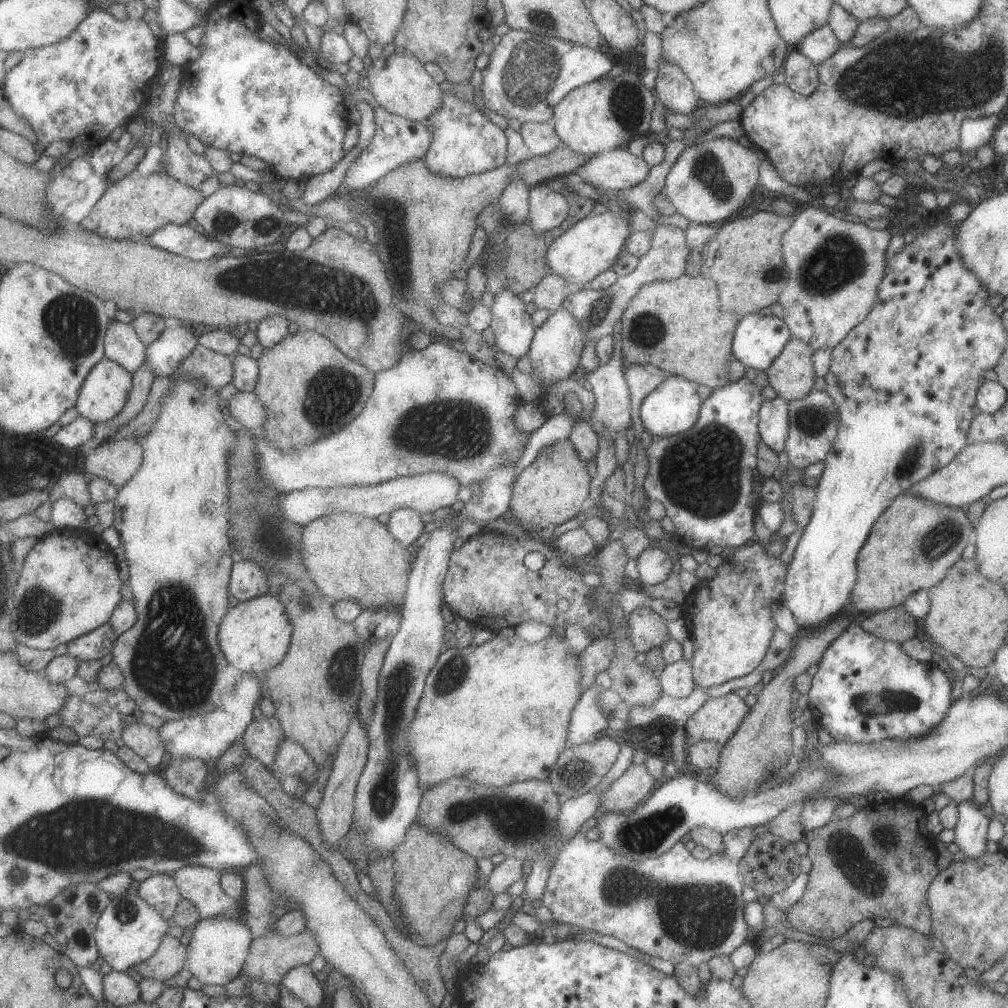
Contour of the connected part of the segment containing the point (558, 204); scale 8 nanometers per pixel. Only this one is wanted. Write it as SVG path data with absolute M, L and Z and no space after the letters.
M547 184L532 187L530 193L530 220L532 227L537 231L549 231L561 227L569 217L569 202L561 192L552 190Z

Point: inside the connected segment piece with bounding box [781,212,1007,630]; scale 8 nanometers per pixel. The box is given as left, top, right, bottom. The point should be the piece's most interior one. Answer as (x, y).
(904, 381)

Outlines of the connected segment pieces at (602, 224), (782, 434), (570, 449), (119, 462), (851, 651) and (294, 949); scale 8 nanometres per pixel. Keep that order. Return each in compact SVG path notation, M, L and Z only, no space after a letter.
M606 210L598 216L591 214L585 216L548 248L546 264L550 267L549 271L567 281L571 288L580 289L586 287L598 275L612 269L625 238L628 238L630 234L627 229L627 224L629 224L626 219L627 215L628 213L623 210L620 216Z
M778 397L765 400L757 415L760 440L776 454L782 452L788 434L787 403Z
M564 439L544 447L535 462L522 467L514 485L511 502L513 519L521 526L539 533L552 524L561 525L582 513L581 504L589 494L589 474L581 462L580 453L570 439Z
M135 439L103 442L100 448L85 458L87 475L109 480L119 488L126 486L144 466L142 444Z
M852 622L837 639L834 639L833 642L830 643L830 646L822 653L818 666L807 695L808 709L811 712L814 722L819 726L823 726L823 728L829 732L833 741L838 743L871 744L881 742L882 740L901 740L901 742L905 742L905 740L911 740L911 738L924 736L942 720L942 717L947 713L949 706L953 702L951 701L950 694L952 690L951 684L949 684L947 676L939 670L937 665L912 660L903 650L900 650L900 647L896 643L878 640L874 635L864 632L860 626L854 624L854 622Z
M307 929L299 935L282 936L278 932L269 932L266 936L258 937L252 945L252 952L245 964L242 974L263 983L280 985L284 977L296 967L310 965L313 958L321 951L314 932Z

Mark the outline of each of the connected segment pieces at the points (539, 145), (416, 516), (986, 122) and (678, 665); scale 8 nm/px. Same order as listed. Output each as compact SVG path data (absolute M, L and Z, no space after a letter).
M526 122L522 124L519 132L523 136L532 156L541 157L552 154L559 149L559 144L562 142L552 122Z
M401 508L390 514L387 526L389 531L408 550L413 550L413 542L423 534L425 524L421 520L421 514L412 509Z
M989 116L979 119L964 119L960 122L959 153L973 154L981 146L990 145L993 132L998 128L1002 116Z
M682 658L675 663L665 664L657 678L661 692L677 699L686 698L695 688L692 664Z

